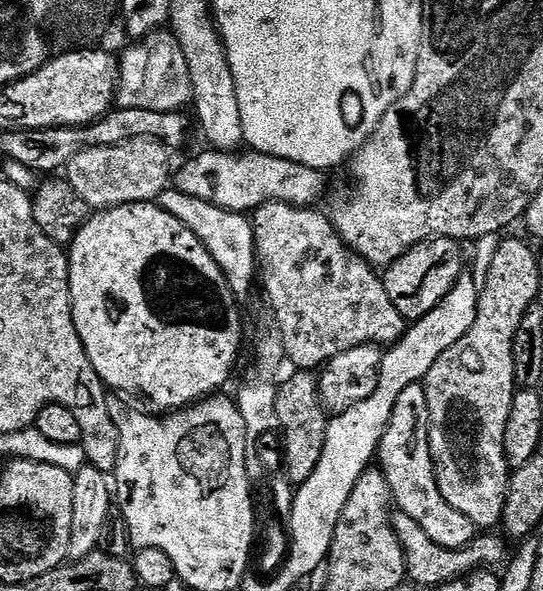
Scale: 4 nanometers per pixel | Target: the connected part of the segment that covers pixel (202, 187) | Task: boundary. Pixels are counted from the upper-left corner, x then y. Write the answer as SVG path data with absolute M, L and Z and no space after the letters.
M252 150L206 151L199 153L194 160L187 161L178 172L176 169L175 186L183 190L183 194L191 194L191 198L201 198L203 202L211 202L223 210L249 214L265 204L294 204L297 208L304 208L316 205L316 200L325 188L325 180L321 177L324 175L318 169L291 162L287 158L275 158L271 154Z

